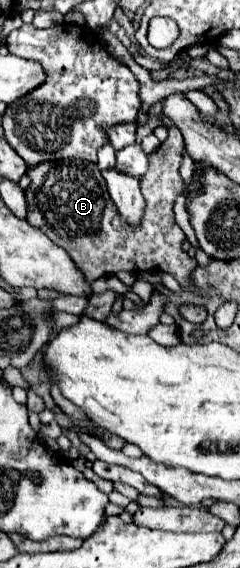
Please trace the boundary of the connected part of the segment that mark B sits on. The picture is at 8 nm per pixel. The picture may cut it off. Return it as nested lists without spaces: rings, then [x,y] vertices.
[[[168,126],[168,138],[150,156],[150,168],[142,182],[142,196],[146,198],[148,210],[140,230],[132,230],[132,226],[122,224],[98,166],[84,160],[54,160],[28,168],[32,182],[26,188],[26,220],[34,228],[42,230],[50,240],[58,242],[90,284],[100,276],[116,274],[118,270],[162,270],[170,272],[180,286],[188,288],[188,284],[194,282],[192,272],[196,268],[196,260],[182,250],[186,234],[174,220],[176,198],[186,190],[186,182],[180,178],[184,150],[186,144],[180,130],[176,126]]]

